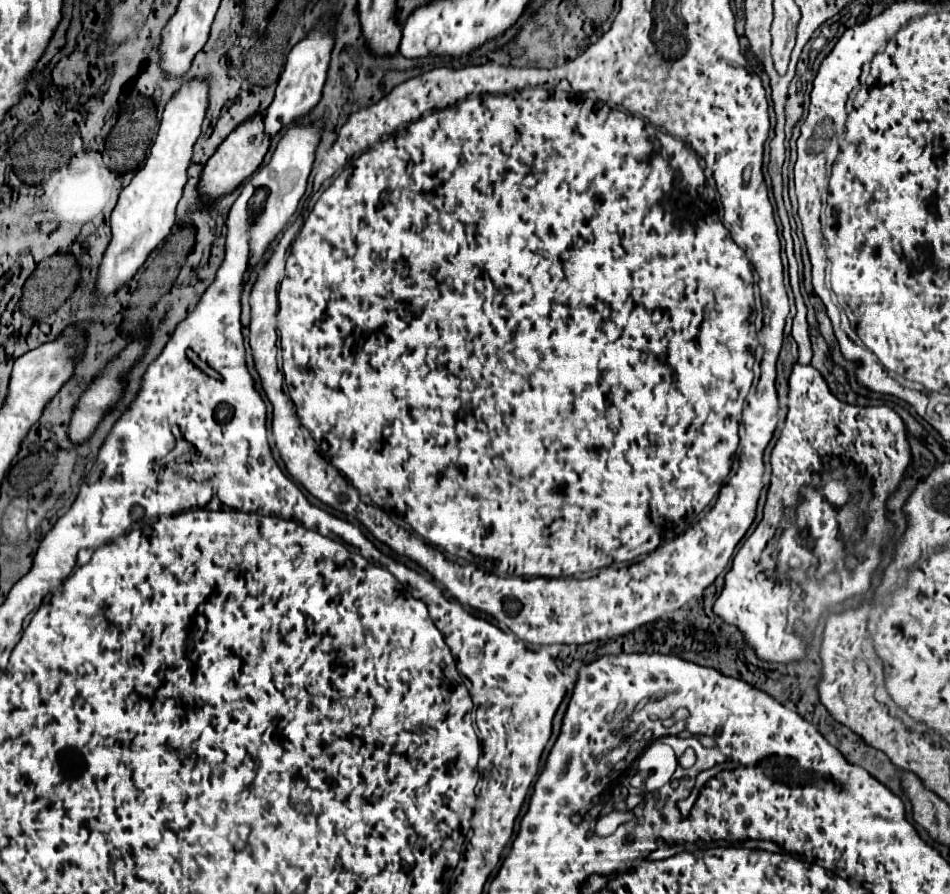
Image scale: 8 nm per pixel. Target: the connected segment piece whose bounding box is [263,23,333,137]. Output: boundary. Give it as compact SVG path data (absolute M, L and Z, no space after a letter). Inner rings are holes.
M319 23L319 25L313 27L313 31L303 41L299 41L291 49L291 53L287 57L287 65L285 65L281 77L279 77L279 83L277 83L275 99L267 107L267 111L263 113L263 131L265 131L267 137L273 137L281 129L293 125L295 119L307 115L321 101L321 91L323 91L327 67L329 67L331 47L333 47L331 25L321 25Z

